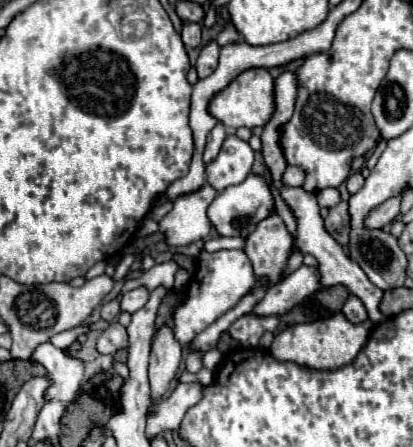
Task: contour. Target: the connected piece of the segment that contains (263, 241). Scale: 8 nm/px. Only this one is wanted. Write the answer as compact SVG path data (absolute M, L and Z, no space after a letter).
M271 212L257 228L245 236L243 252L253 264L255 280L261 284L267 278L267 284L277 284L283 278L289 256L293 250L293 236L287 232L279 214Z

